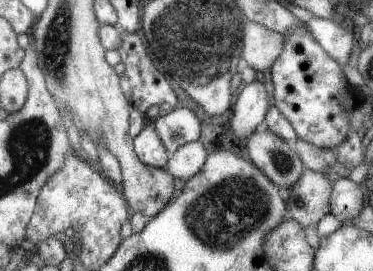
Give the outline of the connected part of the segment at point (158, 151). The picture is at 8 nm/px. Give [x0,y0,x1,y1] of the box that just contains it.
[136,121,172,169]

